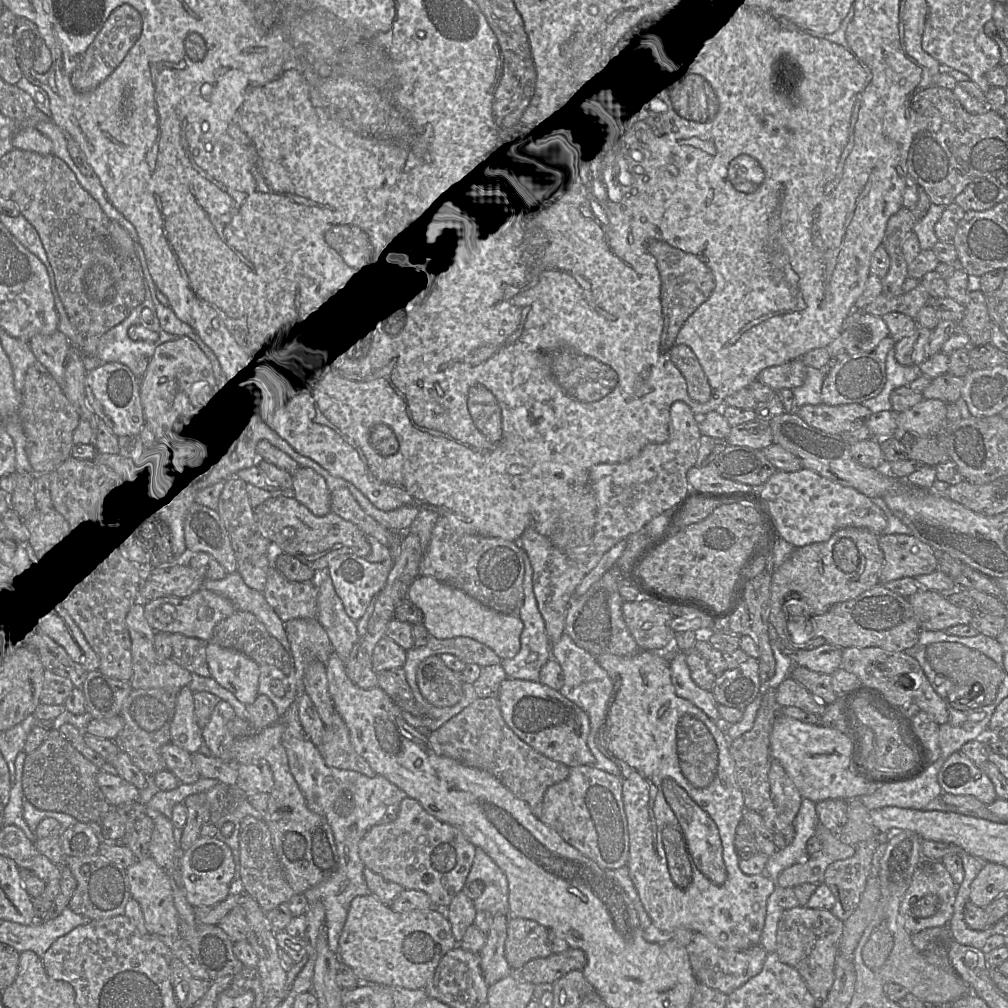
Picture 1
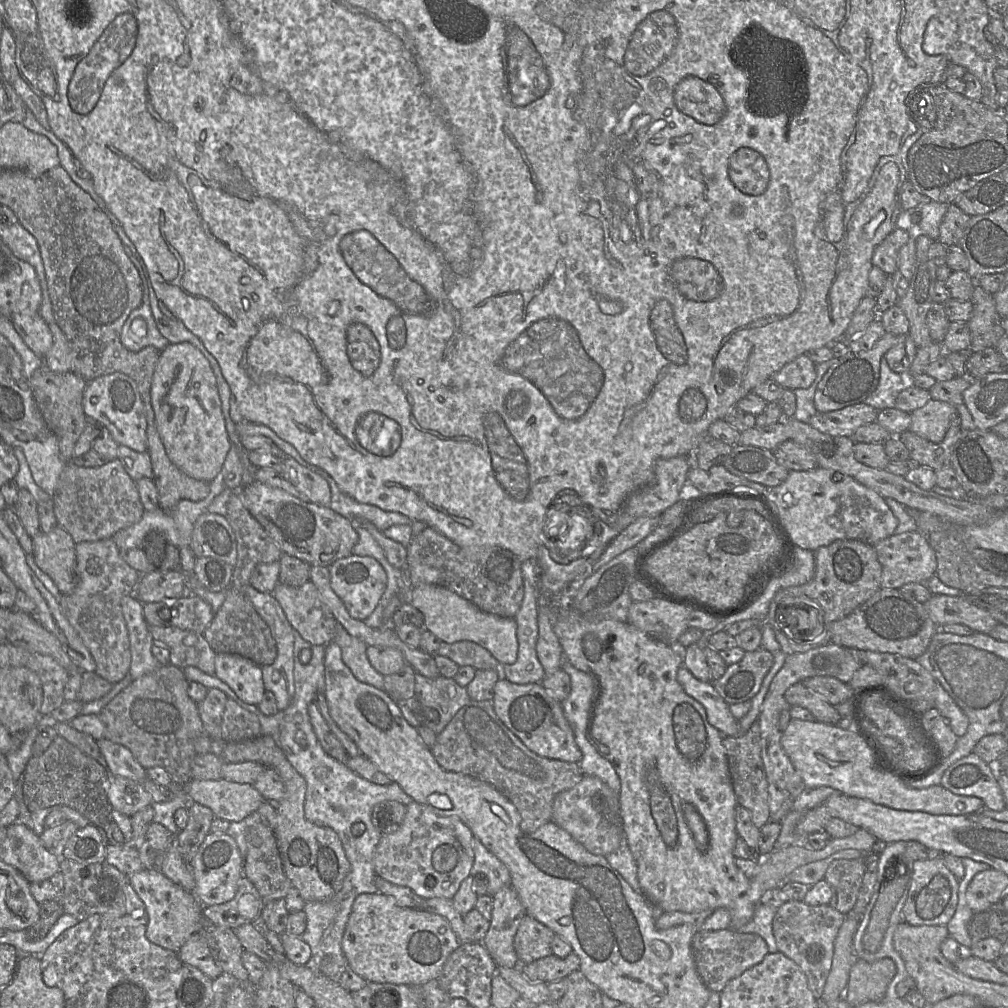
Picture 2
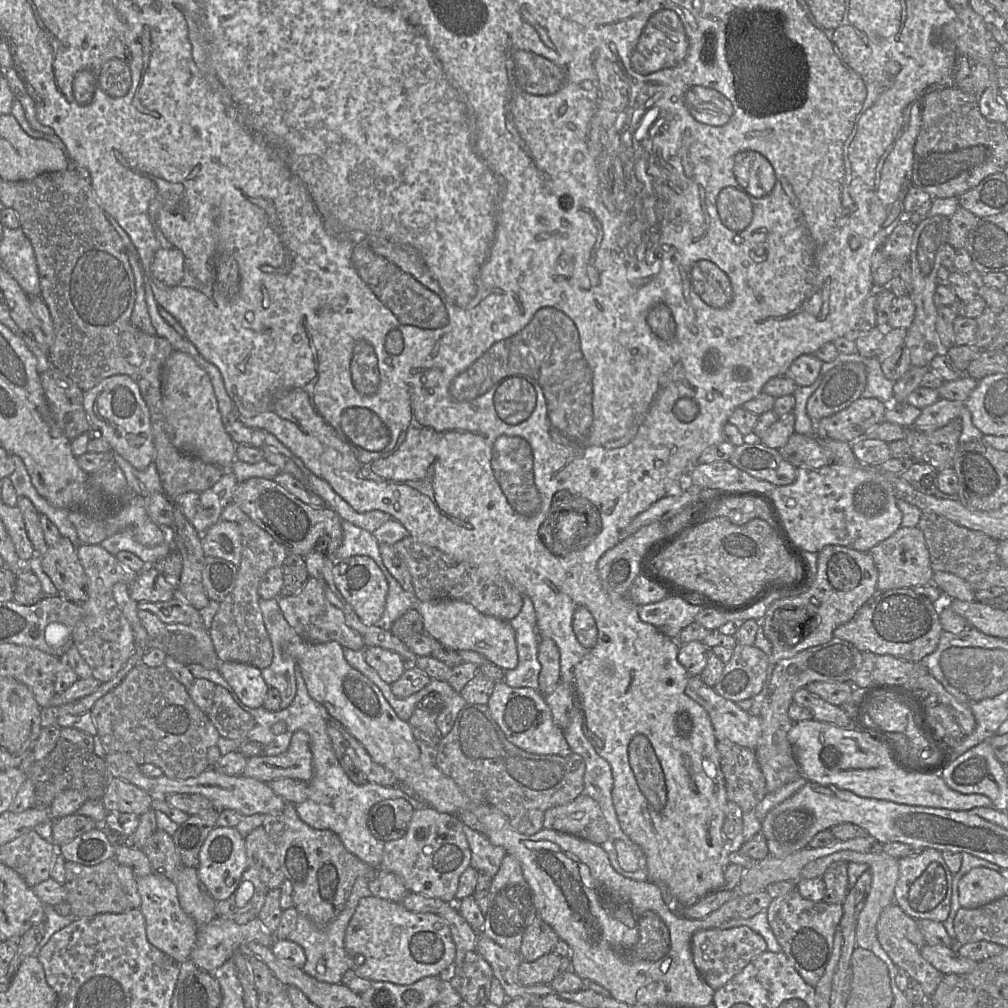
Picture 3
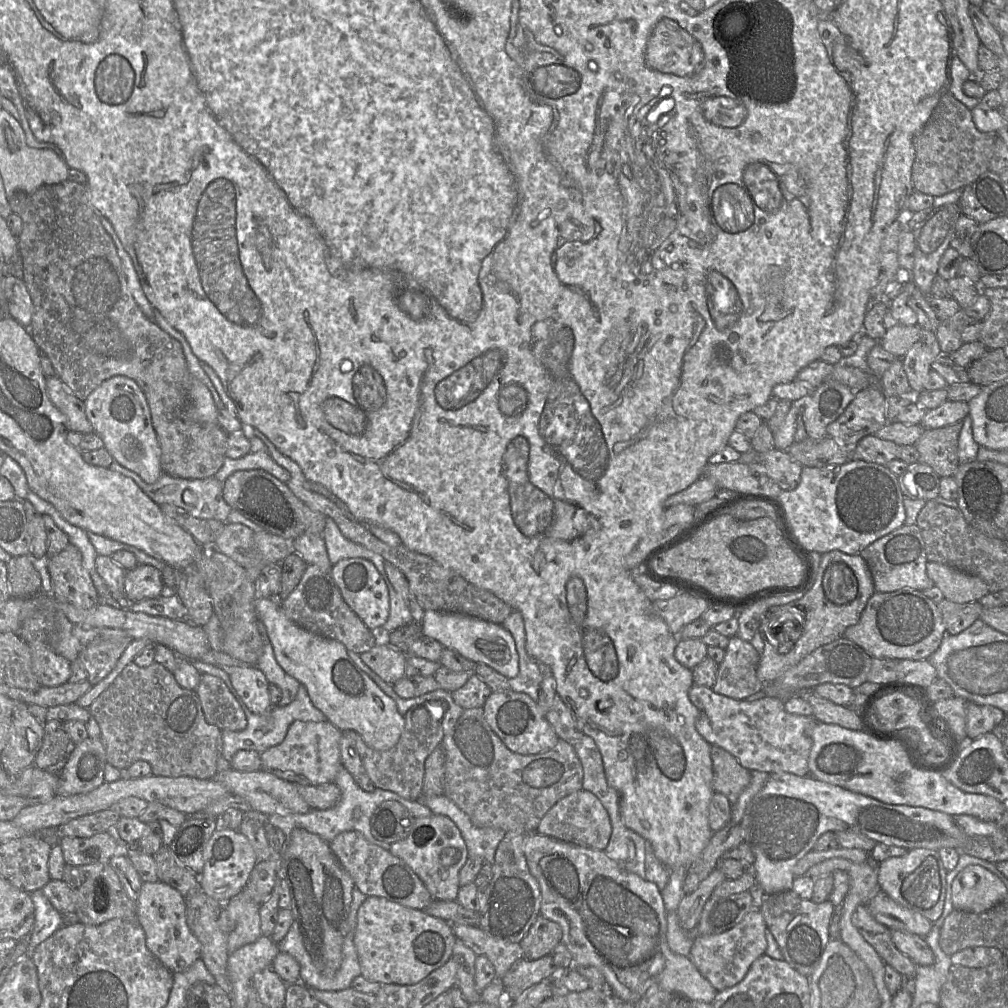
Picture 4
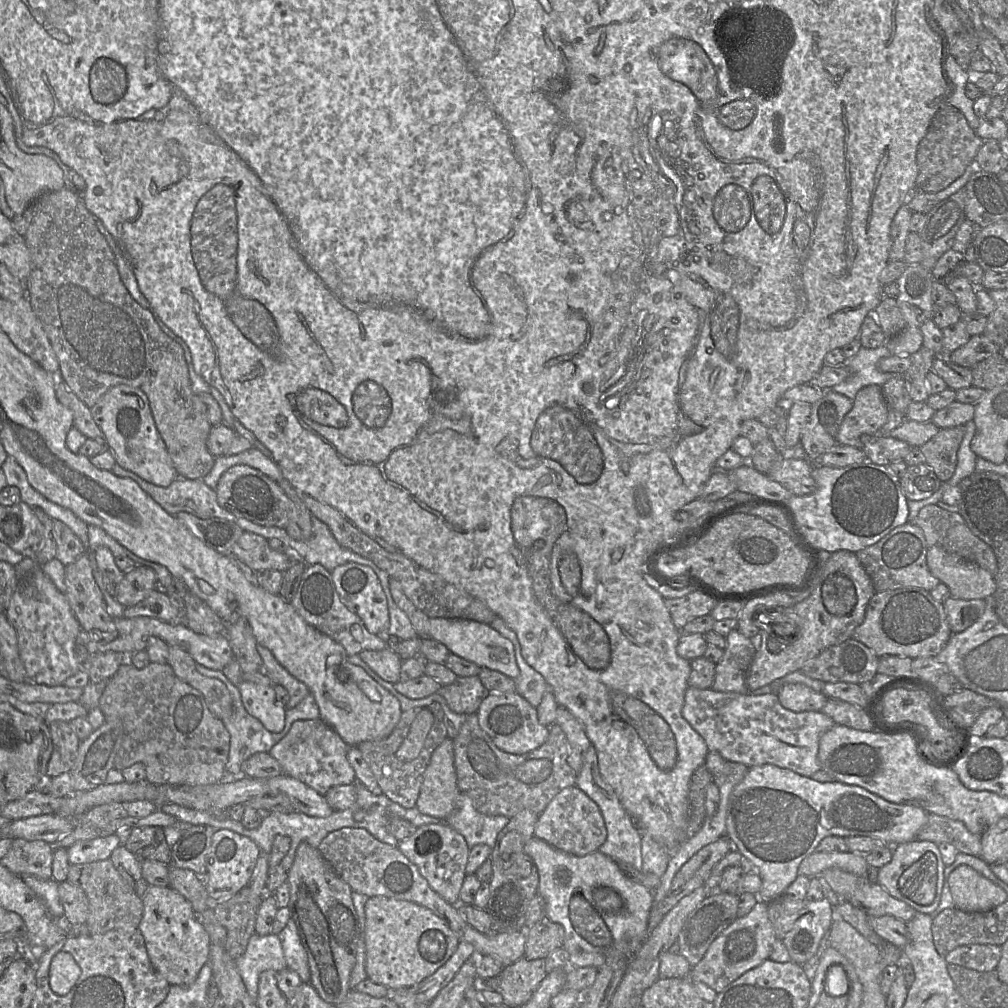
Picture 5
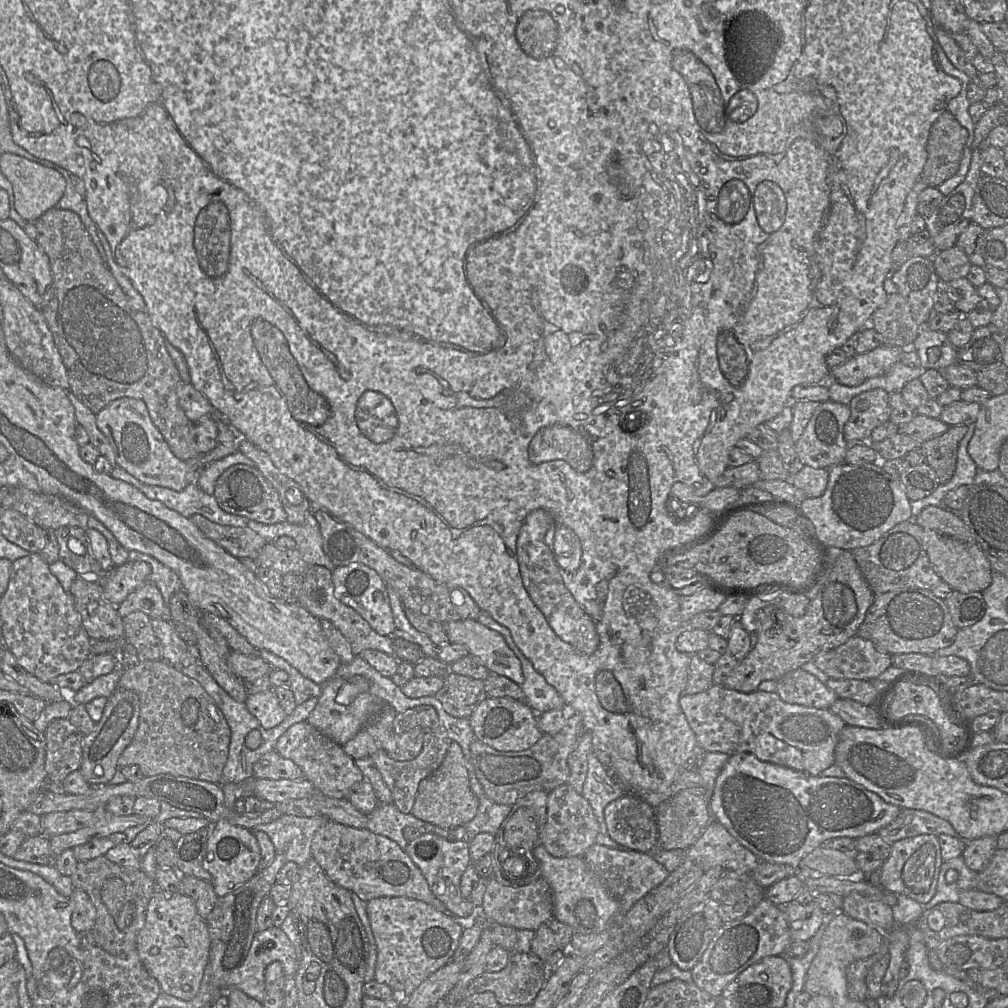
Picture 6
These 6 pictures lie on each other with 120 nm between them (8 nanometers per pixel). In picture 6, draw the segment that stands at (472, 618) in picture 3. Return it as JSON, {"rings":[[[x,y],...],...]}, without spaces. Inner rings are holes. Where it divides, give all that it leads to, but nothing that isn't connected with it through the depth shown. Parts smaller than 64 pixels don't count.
{"rings":[[[476,619],[443,623],[451,644],[462,644],[489,671],[503,675],[518,685],[524,682],[521,663],[503,636]]]}

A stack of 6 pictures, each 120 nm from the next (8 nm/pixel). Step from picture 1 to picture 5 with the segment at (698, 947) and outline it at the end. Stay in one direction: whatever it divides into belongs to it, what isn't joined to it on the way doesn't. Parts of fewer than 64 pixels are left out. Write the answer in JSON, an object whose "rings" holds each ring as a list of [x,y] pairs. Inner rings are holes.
{"rings":[[[759,900],[750,913],[737,918],[716,937],[704,957],[692,967],[690,979],[692,982],[703,982],[720,993],[745,972],[770,959],[776,939],[768,916],[768,903]]]}

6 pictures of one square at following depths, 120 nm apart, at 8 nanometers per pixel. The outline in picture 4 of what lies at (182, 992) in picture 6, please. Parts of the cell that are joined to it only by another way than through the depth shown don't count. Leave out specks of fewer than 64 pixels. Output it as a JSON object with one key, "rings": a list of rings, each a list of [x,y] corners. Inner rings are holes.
{"rings":[[[143,882],[136,902],[136,918],[145,932],[146,946],[172,973],[179,973],[201,959],[201,944],[186,920],[185,898],[164,883]]]}

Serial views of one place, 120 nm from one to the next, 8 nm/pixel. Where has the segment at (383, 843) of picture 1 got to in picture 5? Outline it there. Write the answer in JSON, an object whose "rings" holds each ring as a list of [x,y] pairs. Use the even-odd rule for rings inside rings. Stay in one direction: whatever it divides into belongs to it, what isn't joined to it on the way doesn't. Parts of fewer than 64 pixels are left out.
{"rings":[[[447,824],[420,826],[409,838],[400,841],[397,848],[426,879],[429,886],[450,905],[460,903],[460,890],[466,877],[470,848],[464,837]]]}

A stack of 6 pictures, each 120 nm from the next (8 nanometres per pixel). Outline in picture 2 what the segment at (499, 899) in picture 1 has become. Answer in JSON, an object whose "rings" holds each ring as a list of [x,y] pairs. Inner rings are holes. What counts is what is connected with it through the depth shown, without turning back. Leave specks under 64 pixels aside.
{"rings":[[[474,836],[472,848],[474,863],[470,875],[474,877],[477,874],[484,874],[487,877],[489,896],[493,897],[501,889],[511,886],[508,868]]]}

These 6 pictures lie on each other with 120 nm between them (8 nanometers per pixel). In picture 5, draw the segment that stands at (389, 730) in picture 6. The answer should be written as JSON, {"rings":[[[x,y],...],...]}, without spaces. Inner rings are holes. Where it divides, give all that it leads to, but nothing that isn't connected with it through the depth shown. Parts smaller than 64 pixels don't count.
{"rings":[[[423,708],[416,715],[407,737],[396,752],[399,760],[410,761],[419,755],[432,727],[433,720],[433,713],[428,708]]]}

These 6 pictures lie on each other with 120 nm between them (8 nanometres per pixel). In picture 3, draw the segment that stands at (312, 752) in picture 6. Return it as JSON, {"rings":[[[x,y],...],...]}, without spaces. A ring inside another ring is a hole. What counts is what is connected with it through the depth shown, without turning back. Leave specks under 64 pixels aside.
{"rings":[[[296,731],[288,749],[277,756],[255,756],[247,759],[243,776],[269,783],[279,778],[309,782],[313,776],[309,736]]]}

